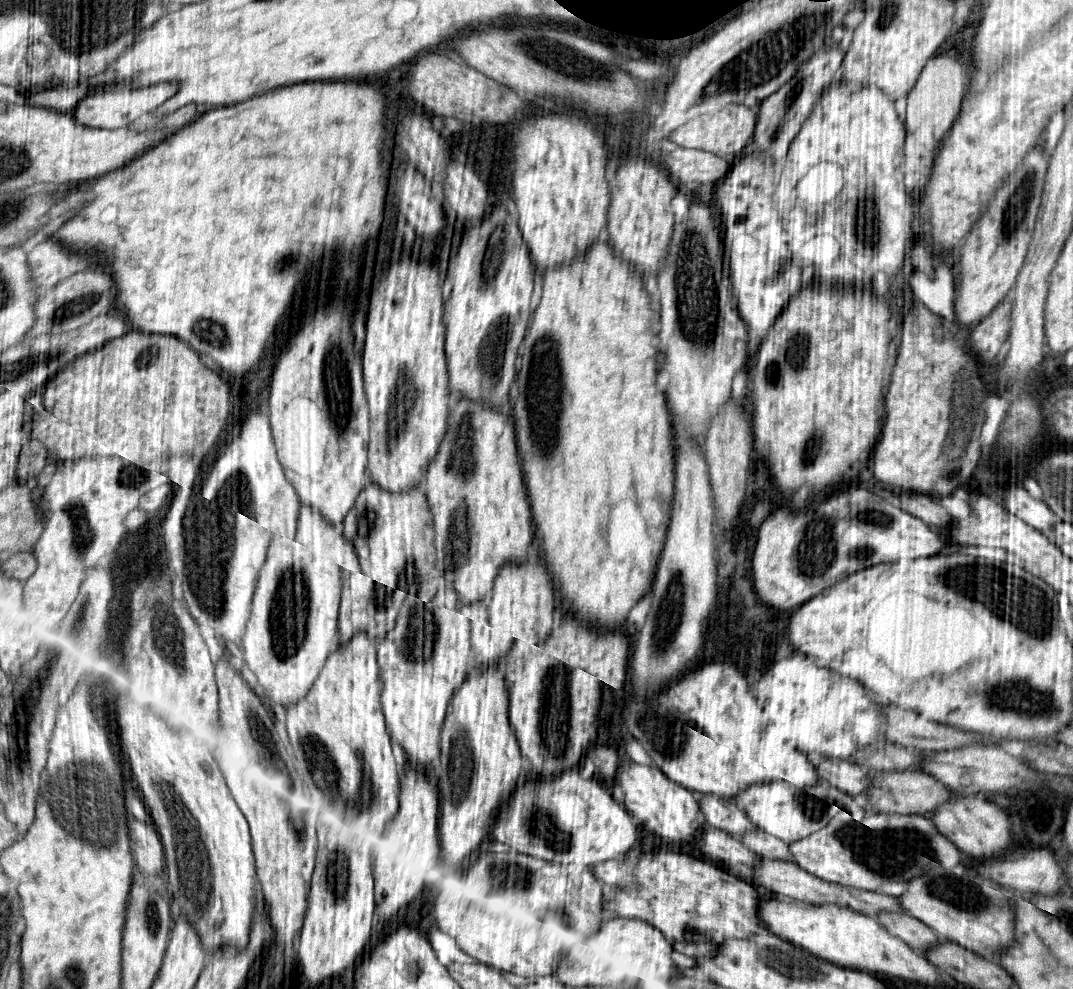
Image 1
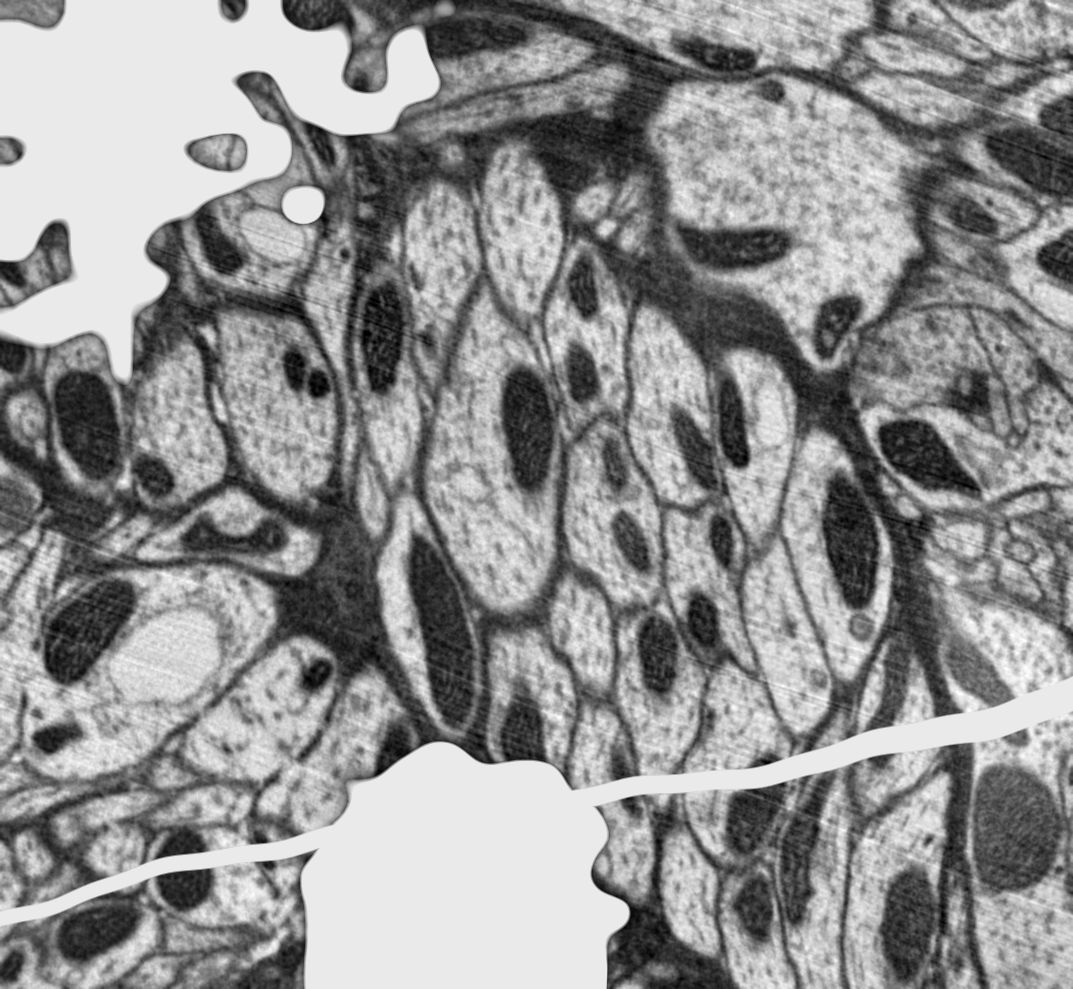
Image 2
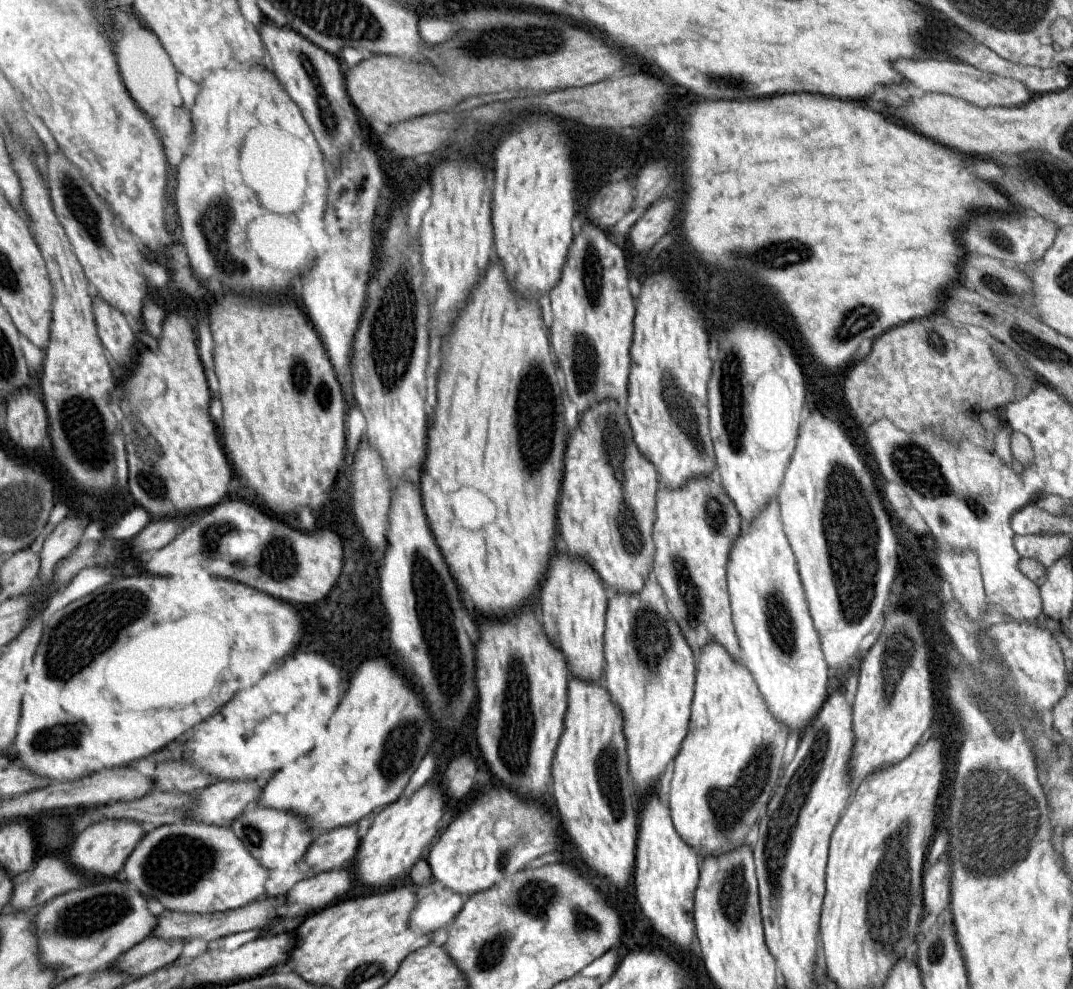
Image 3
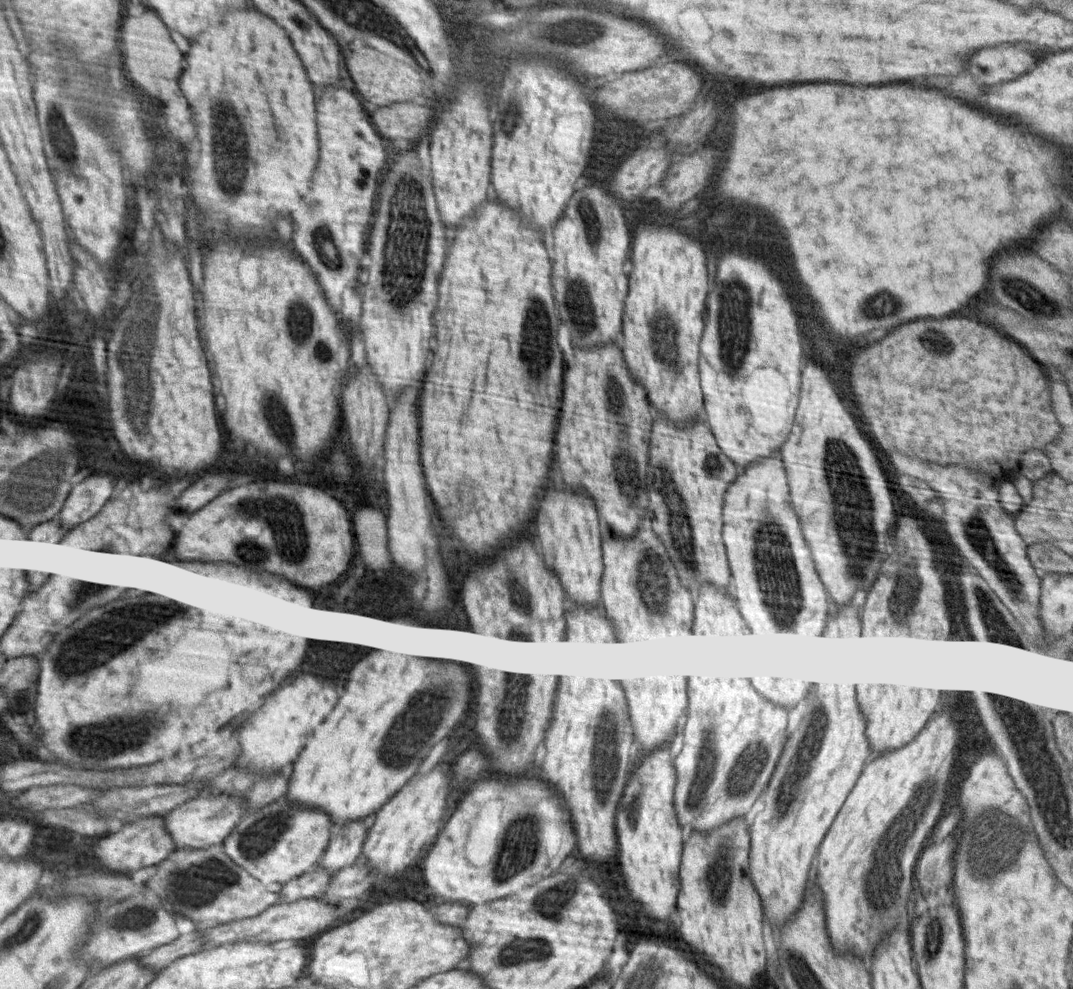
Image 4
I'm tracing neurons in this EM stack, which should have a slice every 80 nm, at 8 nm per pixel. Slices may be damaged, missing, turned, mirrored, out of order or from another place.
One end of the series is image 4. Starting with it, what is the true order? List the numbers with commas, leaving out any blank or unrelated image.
4, 1, 3, 2

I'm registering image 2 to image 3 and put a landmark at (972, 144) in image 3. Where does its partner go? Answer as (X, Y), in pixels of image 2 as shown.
(951, 125)

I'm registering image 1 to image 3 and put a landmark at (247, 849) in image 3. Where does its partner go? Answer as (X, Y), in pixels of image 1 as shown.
(821, 827)

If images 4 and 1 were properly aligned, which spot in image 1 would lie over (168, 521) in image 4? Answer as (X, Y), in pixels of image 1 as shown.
(934, 519)

